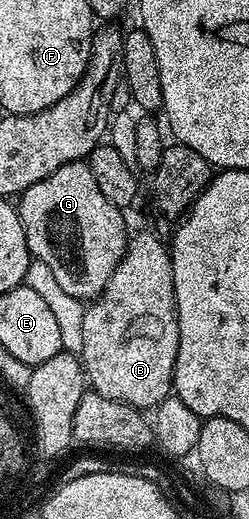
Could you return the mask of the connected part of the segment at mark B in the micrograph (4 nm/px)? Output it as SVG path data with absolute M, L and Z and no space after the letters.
M133 232L129 236L128 246L124 248L122 259L117 263L114 275L110 275L110 283L106 283L106 287L95 299L87 302L84 314L82 315L82 351L78 355L84 366L84 376L87 384L90 386L91 392L102 395L106 399L114 399L118 403L126 403L130 407L141 411L155 410L173 392L172 376L174 375L176 356L178 355L178 343L180 342L180 328L178 327L178 315L176 314L176 296L174 295L172 254L169 246L165 242L163 245L150 232Z

